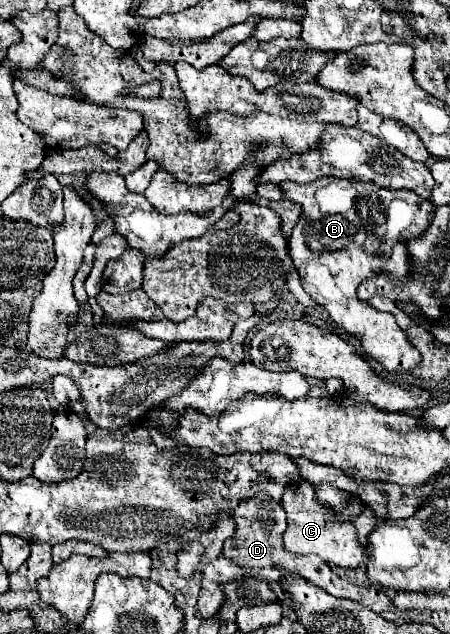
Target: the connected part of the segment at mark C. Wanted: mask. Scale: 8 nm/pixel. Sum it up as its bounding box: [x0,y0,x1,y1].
[281,480,365,568]

